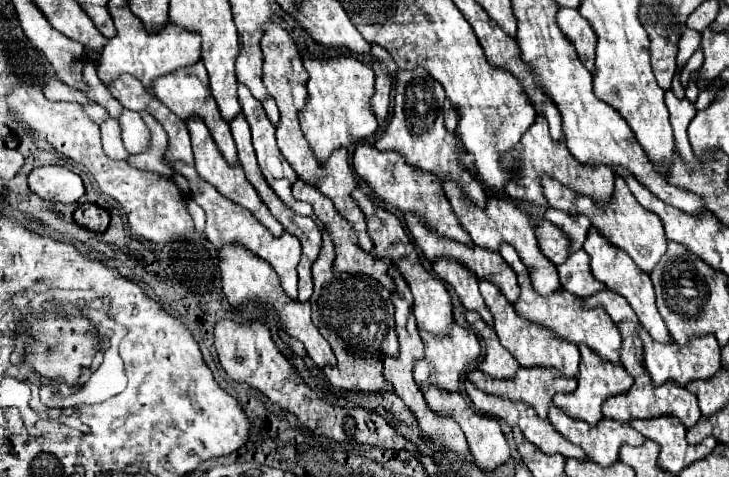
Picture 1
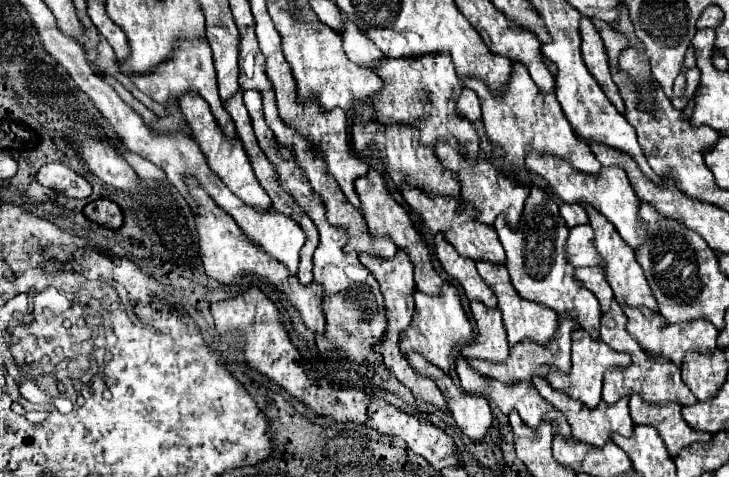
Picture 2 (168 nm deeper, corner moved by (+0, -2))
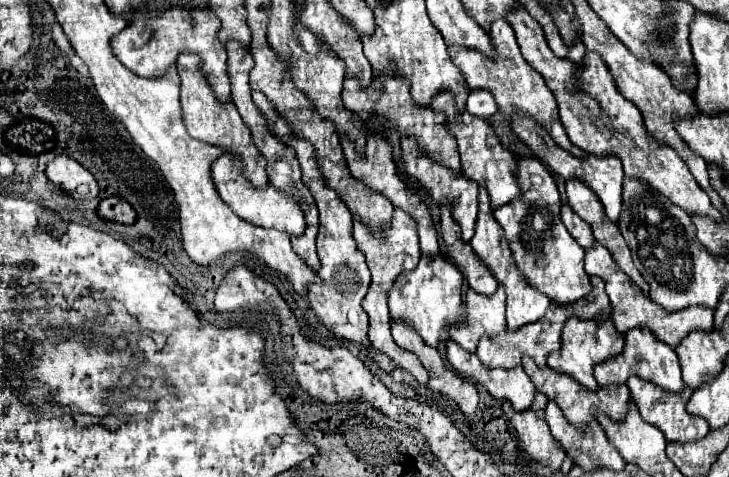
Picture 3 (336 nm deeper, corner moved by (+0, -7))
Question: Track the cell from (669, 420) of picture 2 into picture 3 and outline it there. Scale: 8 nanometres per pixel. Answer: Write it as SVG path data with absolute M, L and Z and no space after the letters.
M635 375L629 377L627 381L627 387L631 389L631 397L635 401L635 405L639 407L641 411L641 417L647 421L647 423L653 423L655 427L659 427L667 441L679 441L679 443L689 443L689 441L697 441L697 439L703 439L707 433L709 433L709 425L707 421L703 421L703 417L695 417L695 415L689 415L685 405L691 397L691 387L685 387L683 391L679 393L669 393L665 389L659 389L655 383L651 381L643 381Z

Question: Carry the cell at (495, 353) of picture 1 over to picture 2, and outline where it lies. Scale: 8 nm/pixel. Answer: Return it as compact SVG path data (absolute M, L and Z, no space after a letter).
M471 302L473 320L477 324L477 336L467 348L461 350L463 358L473 360L489 360L489 362L505 362L509 358L509 344L507 334L503 332L503 322L499 316L499 310L483 308L479 302Z

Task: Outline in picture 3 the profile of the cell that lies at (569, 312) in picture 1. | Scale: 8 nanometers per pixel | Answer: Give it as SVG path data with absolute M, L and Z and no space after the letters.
M534 157L517 159L515 177L521 187L521 197L497 207L495 219L505 229L517 267L525 275L527 283L541 289L541 293L545 293L549 299L555 299L557 303L575 303L591 291L591 283L583 269L585 249L567 233L565 225L561 223L561 199L557 183L547 167Z

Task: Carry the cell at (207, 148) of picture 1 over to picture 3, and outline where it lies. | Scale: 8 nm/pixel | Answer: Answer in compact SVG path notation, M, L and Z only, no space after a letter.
M181 53L177 57L177 71L181 77L181 107L183 107L183 121L191 137L207 143L219 145L223 151L239 153L245 163L245 173L253 185L267 185L267 171L265 171L265 157L259 153L251 139L251 131L247 125L243 125L243 119L239 111L235 109L233 101L219 101L215 91L211 91L211 85L207 77L201 73L201 59L195 53Z

